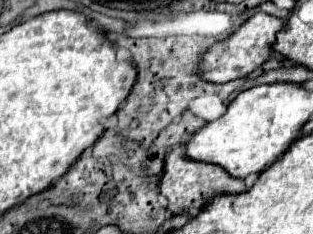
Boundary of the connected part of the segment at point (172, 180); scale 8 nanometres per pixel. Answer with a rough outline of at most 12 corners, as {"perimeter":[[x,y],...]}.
{"perimeter":[[165,157],[161,193],[175,215],[199,215],[223,193],[225,171],[185,157]]}

